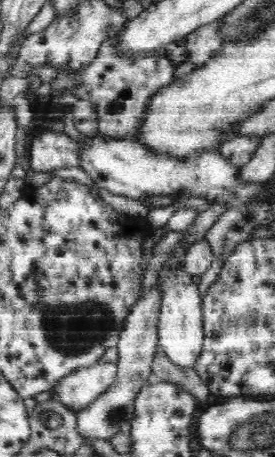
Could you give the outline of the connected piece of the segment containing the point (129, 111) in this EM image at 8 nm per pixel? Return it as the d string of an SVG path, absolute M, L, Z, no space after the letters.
M119 35L108 39L100 51L98 57L88 67L80 68L77 73L80 76L80 89L78 97L86 97L96 107L102 140L136 141L138 131L144 123L147 103L153 93L162 86L174 80L174 62L166 56L164 49L150 56L142 56L136 63L129 63L121 59L115 43L119 42Z

